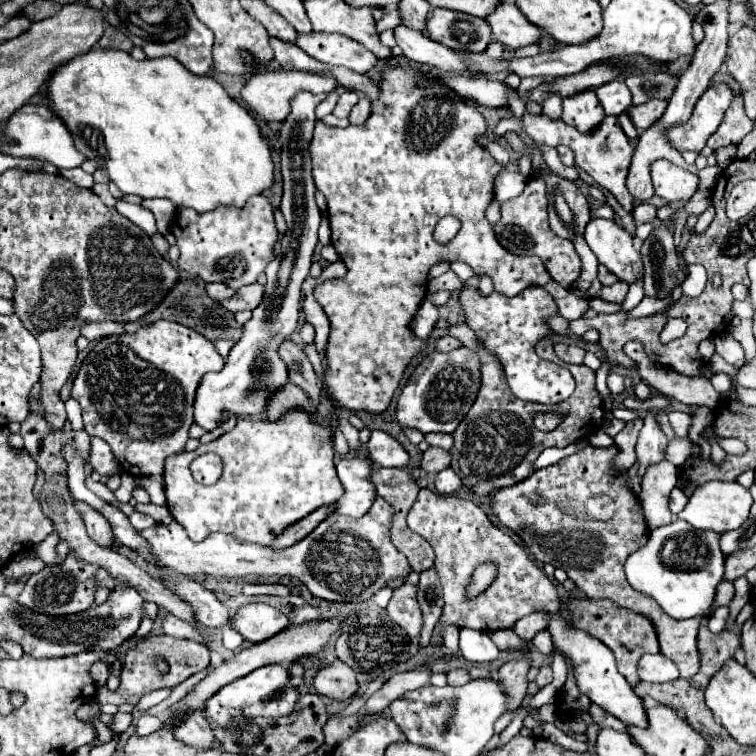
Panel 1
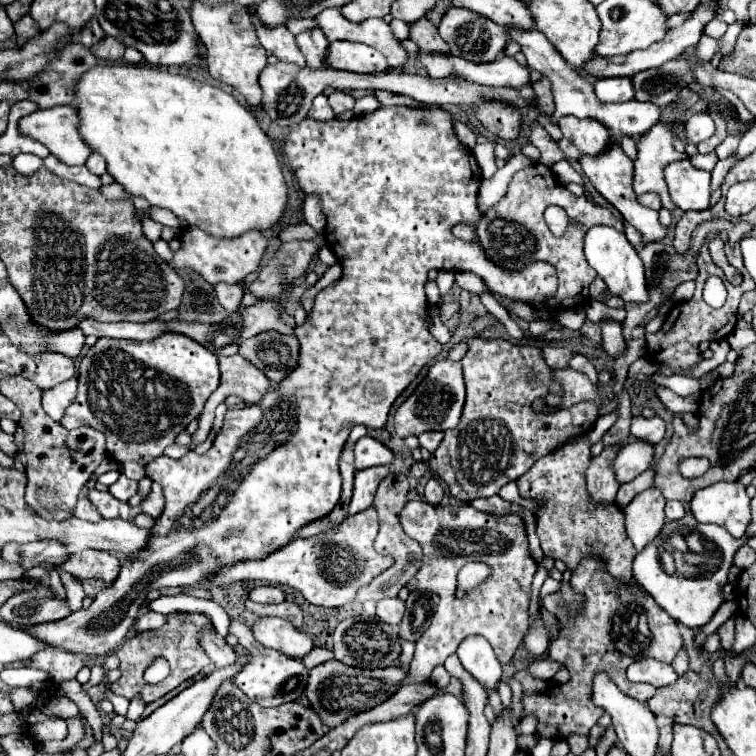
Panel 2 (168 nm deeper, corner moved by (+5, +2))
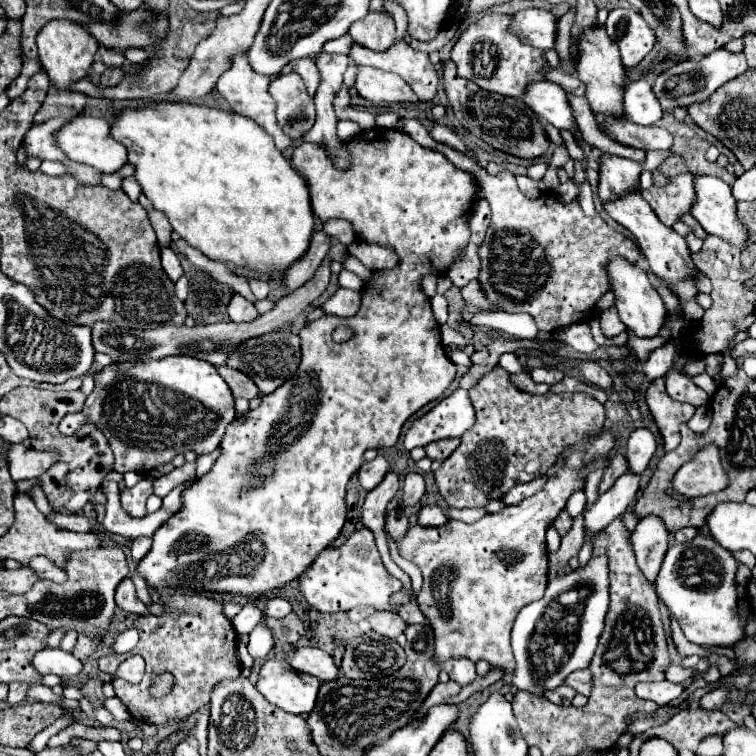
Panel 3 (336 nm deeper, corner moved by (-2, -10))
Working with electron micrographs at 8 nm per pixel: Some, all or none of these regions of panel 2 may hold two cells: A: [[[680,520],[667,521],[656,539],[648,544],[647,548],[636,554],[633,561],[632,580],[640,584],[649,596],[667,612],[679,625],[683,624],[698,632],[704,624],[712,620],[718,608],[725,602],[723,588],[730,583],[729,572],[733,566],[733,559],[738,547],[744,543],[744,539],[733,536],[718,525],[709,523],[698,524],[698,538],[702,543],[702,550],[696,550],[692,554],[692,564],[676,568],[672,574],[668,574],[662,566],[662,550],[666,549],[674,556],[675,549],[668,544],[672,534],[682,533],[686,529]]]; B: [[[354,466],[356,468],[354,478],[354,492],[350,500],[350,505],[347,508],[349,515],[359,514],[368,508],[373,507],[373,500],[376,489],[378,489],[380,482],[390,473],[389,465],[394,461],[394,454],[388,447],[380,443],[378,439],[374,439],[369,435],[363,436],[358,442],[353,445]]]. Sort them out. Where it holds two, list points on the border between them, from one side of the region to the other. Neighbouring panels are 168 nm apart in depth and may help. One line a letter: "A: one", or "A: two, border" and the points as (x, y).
A: one
B: two, border (388, 465), (374, 465), (357, 471)

